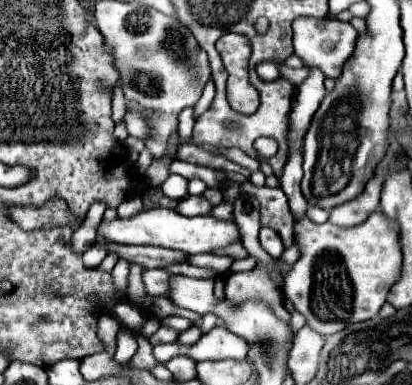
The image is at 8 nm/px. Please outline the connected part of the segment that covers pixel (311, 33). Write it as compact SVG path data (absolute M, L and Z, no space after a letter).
M299 17L293 22L293 46L295 54L305 62L305 66L317 66L323 70L327 78L339 78L345 60L353 52L357 32L349 22L342 22L336 18Z

